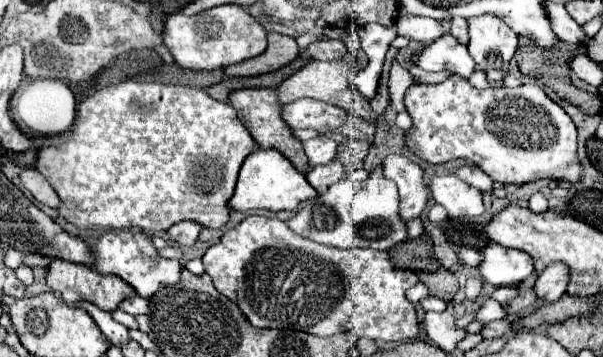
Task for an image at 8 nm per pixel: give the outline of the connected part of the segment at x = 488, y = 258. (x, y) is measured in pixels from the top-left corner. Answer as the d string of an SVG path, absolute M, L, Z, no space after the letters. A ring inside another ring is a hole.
M491 243L483 249L479 273L491 285L519 285L533 273L533 259L525 251Z

